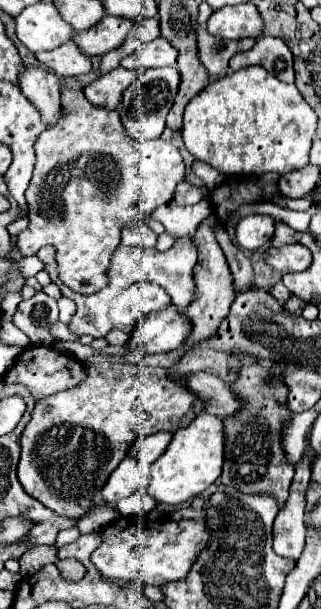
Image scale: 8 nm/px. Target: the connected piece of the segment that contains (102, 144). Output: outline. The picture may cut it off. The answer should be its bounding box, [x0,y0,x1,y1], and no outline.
[16,91,184,295]

